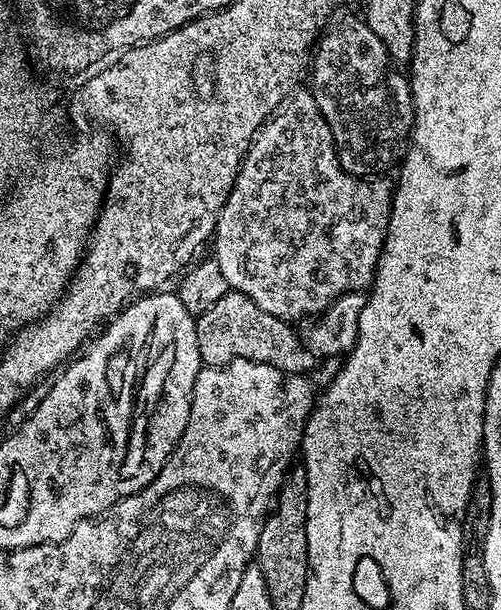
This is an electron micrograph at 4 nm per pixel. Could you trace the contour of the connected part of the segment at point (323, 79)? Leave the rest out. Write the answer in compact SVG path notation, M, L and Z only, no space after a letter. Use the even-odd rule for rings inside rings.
M343 18L340 22L334 22L332 21L324 29L313 51L309 89L315 96L317 108L325 116L333 132L335 151L343 170L357 178L370 179L372 176L387 172L383 170L389 169L391 165L394 167L400 161L404 151L408 149L411 127L415 124L411 83L408 75L404 71L403 74L399 71L402 69L386 50L385 44L378 38L377 33L367 26L366 21L359 19L358 22L355 18Z

